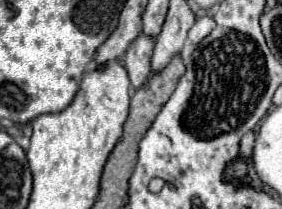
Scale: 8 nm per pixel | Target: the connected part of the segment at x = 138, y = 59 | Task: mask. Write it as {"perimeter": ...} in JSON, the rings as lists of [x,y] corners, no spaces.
{"perimeter":[[[141,35],[139,39],[135,39],[135,43],[131,43],[131,47],[127,49],[125,57],[123,57],[123,65],[129,73],[131,85],[135,89],[139,89],[145,79],[151,75],[151,53],[153,53],[153,39],[147,35]]]}

